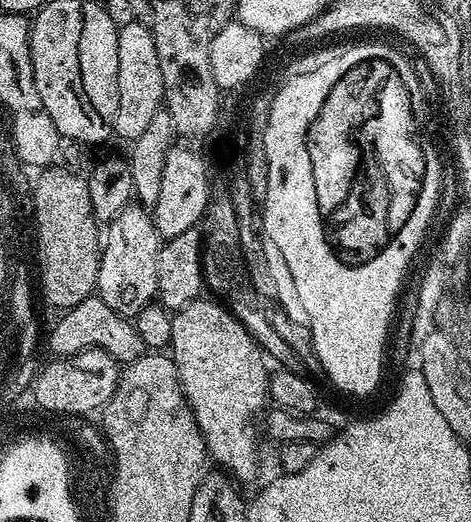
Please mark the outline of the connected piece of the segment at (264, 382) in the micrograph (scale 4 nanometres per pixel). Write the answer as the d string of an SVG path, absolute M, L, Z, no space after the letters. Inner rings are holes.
M199 296L171 317L169 349L172 351L172 357L178 369L178 379L182 381L182 391L186 393L196 424L206 441L207 455L213 461L215 458L227 470L227 475L235 474L242 482L256 477L260 430L259 427L258 430L254 427L254 417L258 413L261 415L267 409L270 388L268 369L266 370L267 359L264 357L262 347L243 328L240 320L235 318L221 302Z

